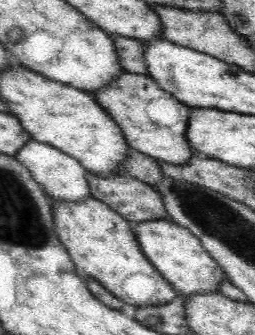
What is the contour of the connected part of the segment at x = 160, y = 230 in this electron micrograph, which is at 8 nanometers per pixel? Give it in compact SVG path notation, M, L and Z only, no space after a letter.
M171 220L137 222L132 224L132 228L143 255L153 264L159 275L163 275L173 285L178 294L189 296L197 292L220 292L219 284L225 280L225 274L188 228Z

